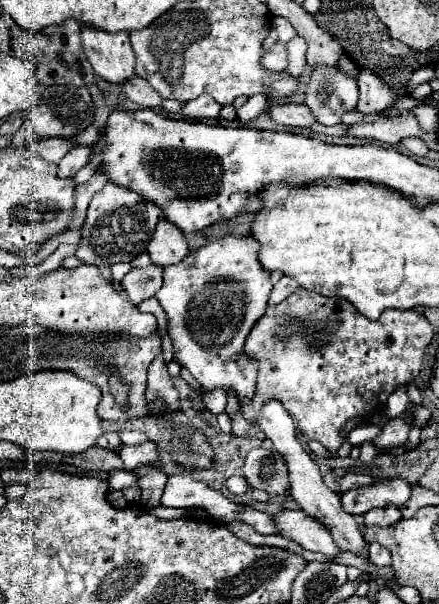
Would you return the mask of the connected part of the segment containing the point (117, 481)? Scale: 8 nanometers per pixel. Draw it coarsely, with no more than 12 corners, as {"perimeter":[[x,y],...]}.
{"perimeter":[[113,471],[111,489],[139,485],[139,471]]}

